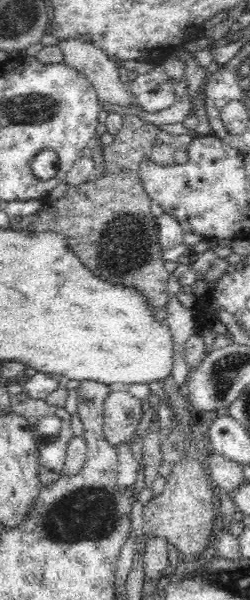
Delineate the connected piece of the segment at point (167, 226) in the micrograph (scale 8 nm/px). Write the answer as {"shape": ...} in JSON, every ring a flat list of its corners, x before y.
{"shape":[[152,202,150,206,155,218,157,218,162,258,165,261,184,260,183,253,187,251,188,245,183,240,183,227,172,215,164,213,155,202]]}

